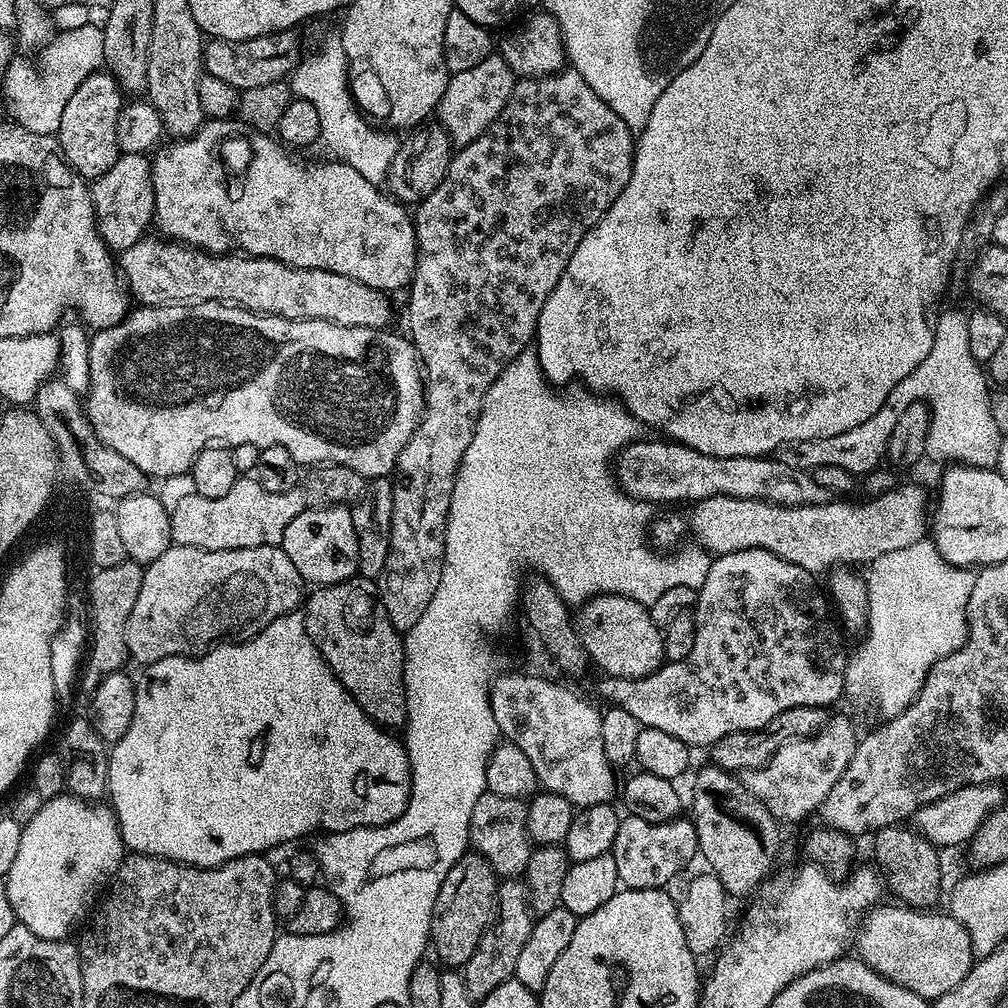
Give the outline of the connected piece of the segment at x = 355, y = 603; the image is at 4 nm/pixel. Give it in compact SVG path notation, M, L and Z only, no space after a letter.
M357 574L351 580L313 587L303 601L302 615L306 634L310 634L310 642L322 654L326 666L330 666L354 702L362 706L362 710L375 724L389 730L399 729L408 718L404 693L404 636L388 621L384 603L378 595L377 581L365 580Z

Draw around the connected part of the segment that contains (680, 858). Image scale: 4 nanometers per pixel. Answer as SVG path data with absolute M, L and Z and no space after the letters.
M625 815L614 836L611 856L624 888L664 888L691 862L697 859L700 843L691 819L670 822L642 822L642 818Z

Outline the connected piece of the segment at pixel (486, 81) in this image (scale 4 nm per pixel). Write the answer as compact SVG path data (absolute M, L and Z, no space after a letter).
M499 54L482 58L482 62L478 62L478 66L470 66L470 70L449 75L446 94L442 94L435 115L438 123L448 132L453 145L463 146L474 142L474 138L478 138L492 125L502 106L506 106L517 79L516 73L510 70L504 57Z

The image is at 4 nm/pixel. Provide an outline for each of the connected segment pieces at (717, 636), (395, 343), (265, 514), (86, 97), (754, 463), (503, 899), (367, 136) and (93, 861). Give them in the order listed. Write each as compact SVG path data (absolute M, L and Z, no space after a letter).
M755 548L754 550L731 552L725 556L716 556L708 568L706 582L702 582L702 586L696 593L694 605L696 633L690 654L686 654L686 658L682 658L682 662L665 662L660 665L657 672L642 678L621 680L615 676L604 676L600 684L601 698L612 700L608 701L611 707L626 710L637 719L641 726L654 730L666 730L666 734L674 734L674 738L678 738L689 746L697 746L696 744L710 746L714 742L718 742L718 738L726 738L726 734L735 732L759 732L767 729L771 725L768 724L771 720L772 723L779 721L780 715L791 708L827 709L828 704L834 703L840 695L842 697L845 695L844 675L848 669L849 653L844 652L844 640L840 637L841 629L830 611L829 597L825 595L822 588L822 593L820 593L816 580L817 577L813 573L802 570L802 566L794 566L794 562L786 562L786 558L778 558L778 554L770 554L770 550Z
M219 300L158 304L137 309L137 312L136 309L129 311L122 322L91 333L88 341L90 374L86 389L86 415L96 437L110 450L122 454L122 458L134 462L145 477L182 475L191 469L194 458L202 450L213 446L234 449L240 444L259 449L286 446L301 466L337 464L350 466L350 470L358 470L358 474L365 478L388 476L395 469L398 454L402 454L406 442L410 442L414 430L420 425L424 414L424 377L420 355L407 335L399 336L393 330L379 328L347 328L329 320L287 320L281 316L261 316L259 312L237 308L235 304L221 304Z
M237 478L234 486L230 486L222 498L202 498L193 495L186 497L170 512L170 534L173 544L194 546L202 550L242 550L250 546L279 546L282 534L286 534L286 526L304 512L304 489L298 486L294 490L286 490L282 494L274 494L257 482L255 478Z
M107 70L90 74L66 103L58 133L58 148L76 175L84 177L85 181L91 182L106 174L122 155L118 146L118 114L125 103L126 96L120 83Z
M641 438L635 444L621 450L614 461L614 475L619 487L635 500L653 506L659 504L684 504L705 500L711 496L733 496L765 500L778 506L810 506L811 504L829 503L830 494L818 482L814 482L811 471L796 467L795 463L767 456L707 456L698 450L688 448L685 444L669 442L664 438Z
M501 879L496 885L496 906L492 921L482 938L478 938L478 947L474 949L474 954L470 954L470 958L462 966L466 990L473 1000L484 1000L486 994L494 990L494 986L502 986L502 982L515 977L518 954L522 946L526 946L526 938L530 938L533 923L534 913L528 906L528 888L523 879Z
M332 34L325 42L321 56L316 56L313 60L301 59L292 70L290 87L295 99L310 102L314 110L318 110L320 140L336 155L333 157L339 163L349 164L358 170L366 182L383 185L388 178L390 162L394 162L394 154L400 149L400 140L392 137L395 135L391 131L373 126L357 108L352 90L348 87L348 59L339 35Z
M71 794L53 796L45 799L42 810L38 810L38 814L34 814L34 818L30 818L30 822L21 827L18 852L11 860L12 865L2 886L10 898L10 906L17 921L38 934L38 938L68 940L76 919L89 915L88 892L99 897L100 887L103 884L105 887L111 881L120 868L120 863L124 861L126 849L116 814L111 807L99 808L98 805L99 803L82 800Z

